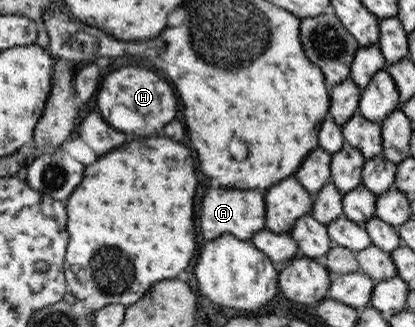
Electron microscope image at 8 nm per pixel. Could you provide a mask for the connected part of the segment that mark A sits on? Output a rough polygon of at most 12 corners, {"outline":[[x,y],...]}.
{"outline":[[215,188],[201,198],[205,240],[250,241],[265,229],[262,192]]}

